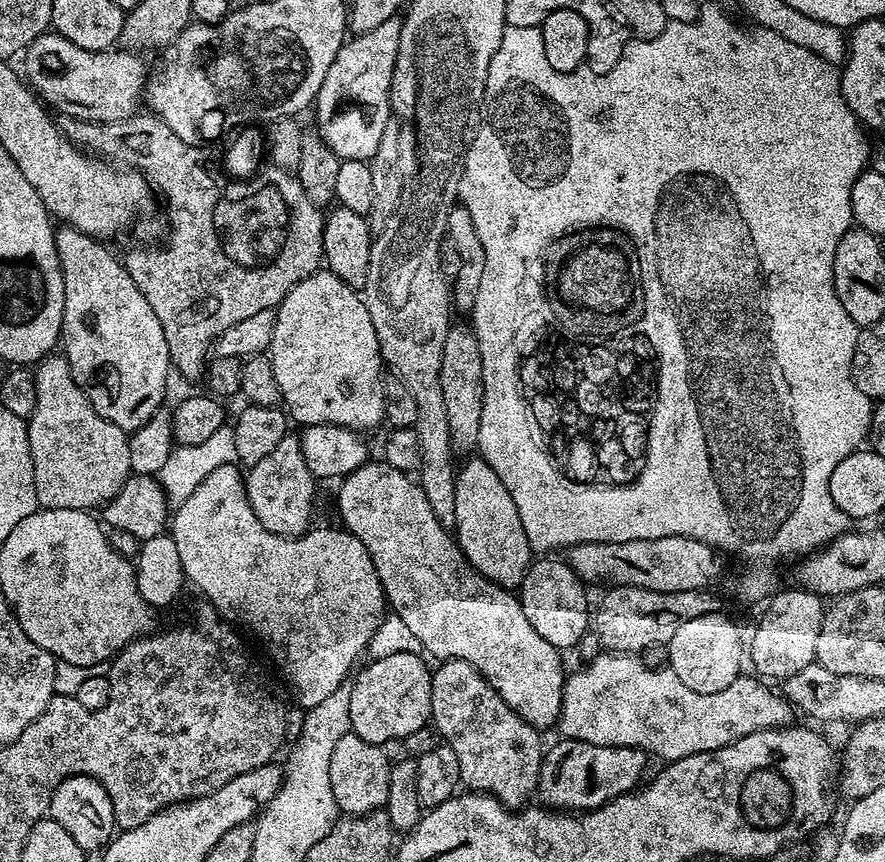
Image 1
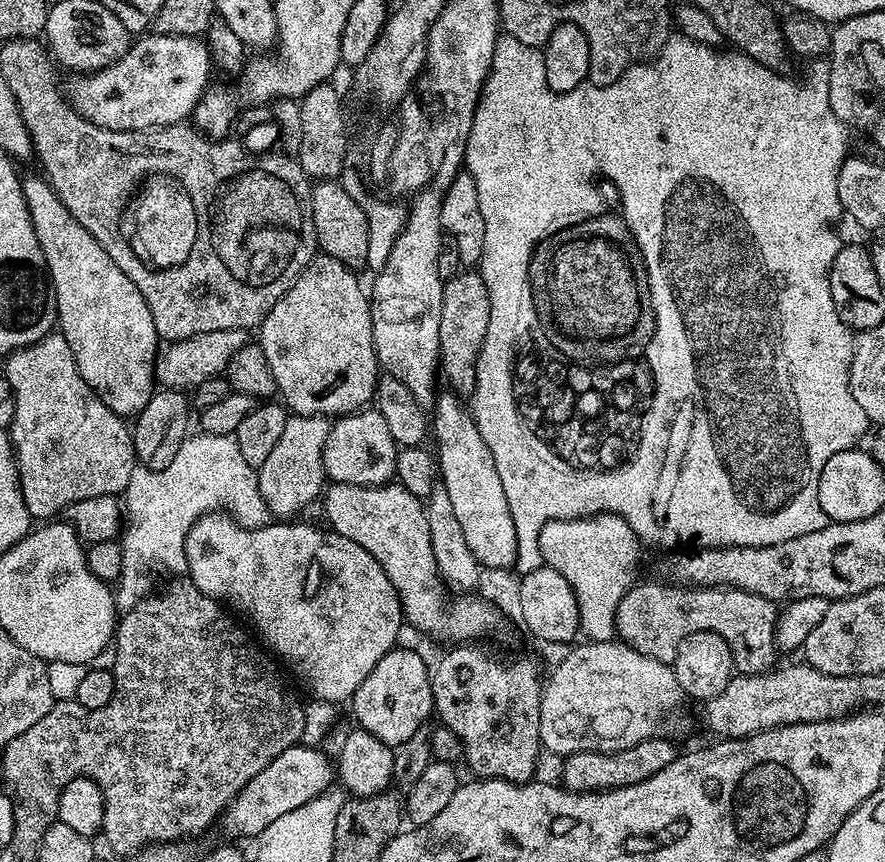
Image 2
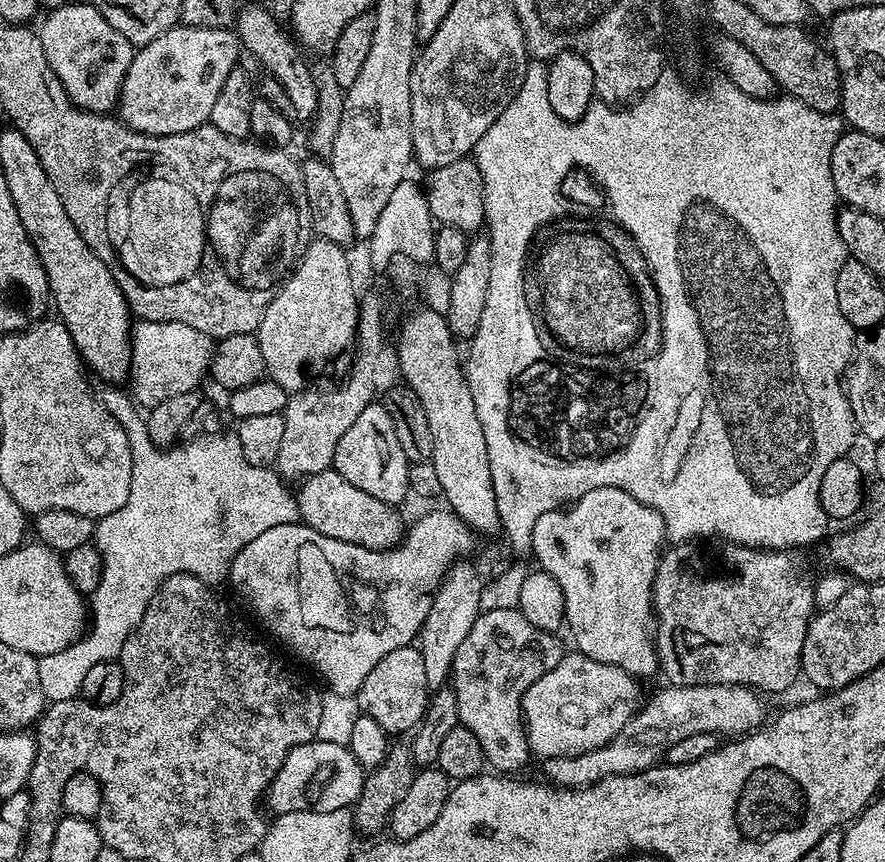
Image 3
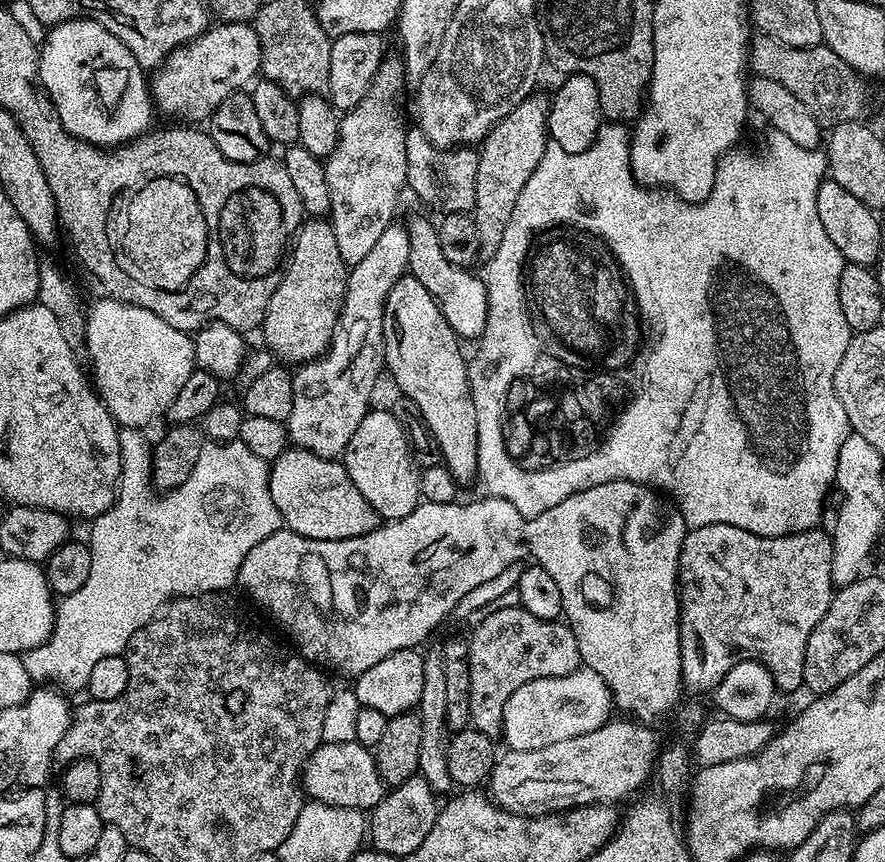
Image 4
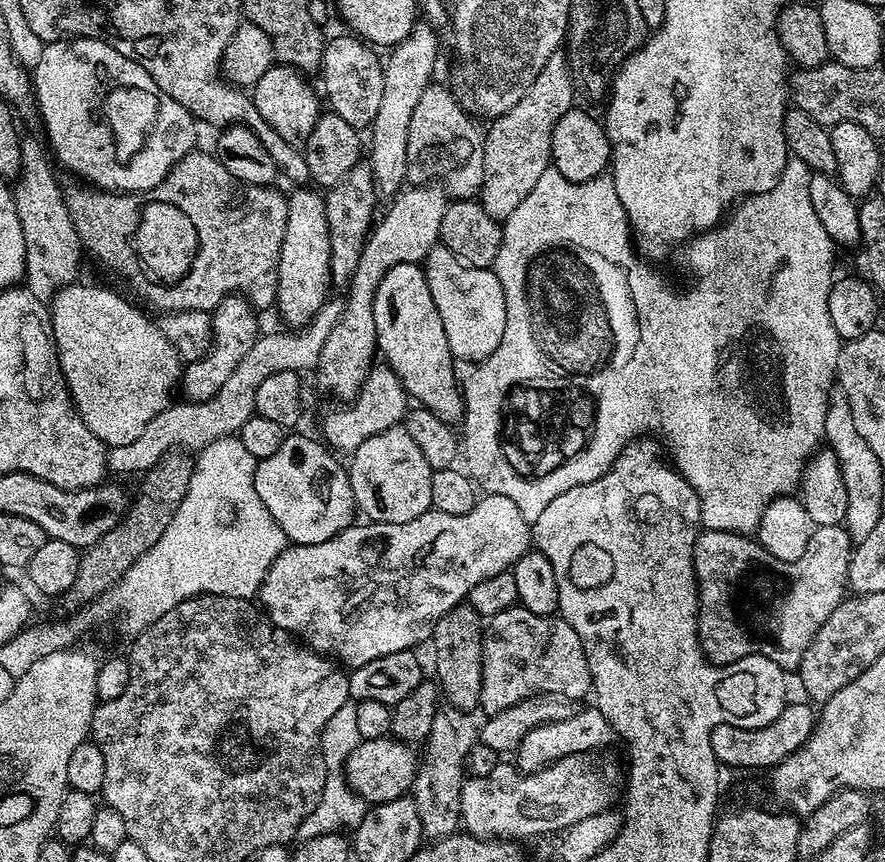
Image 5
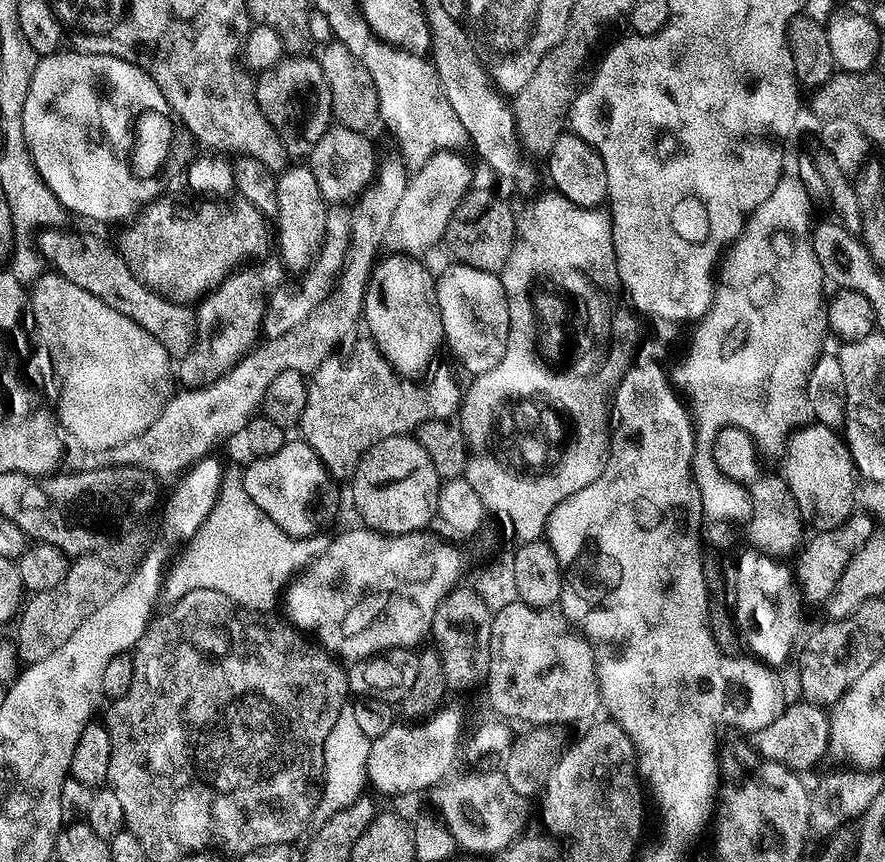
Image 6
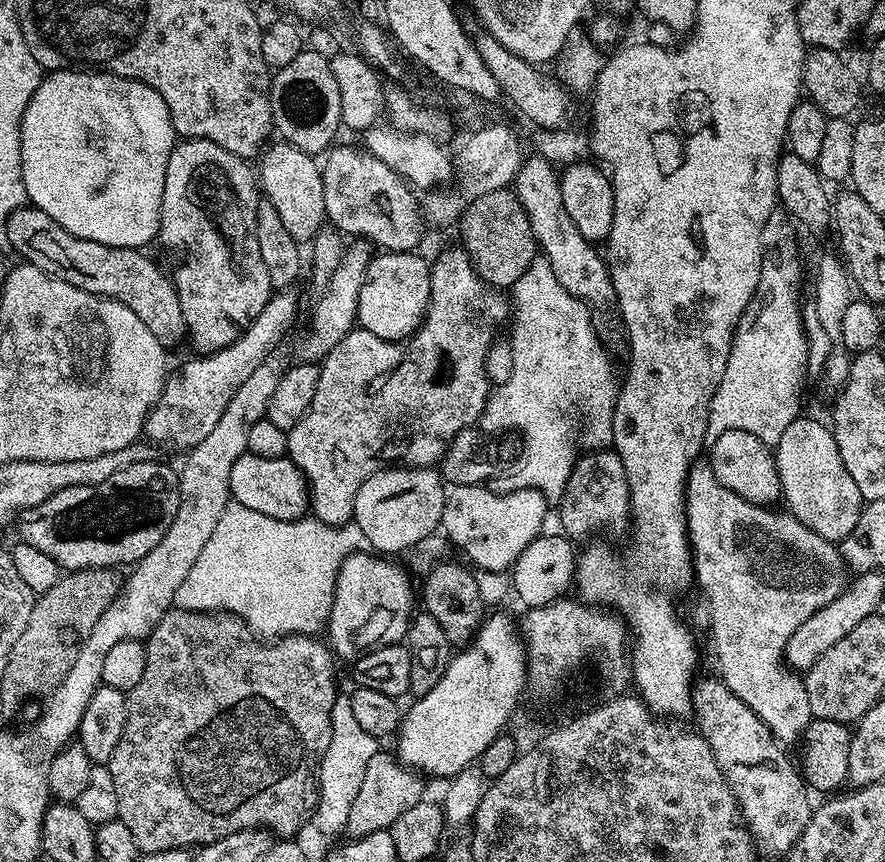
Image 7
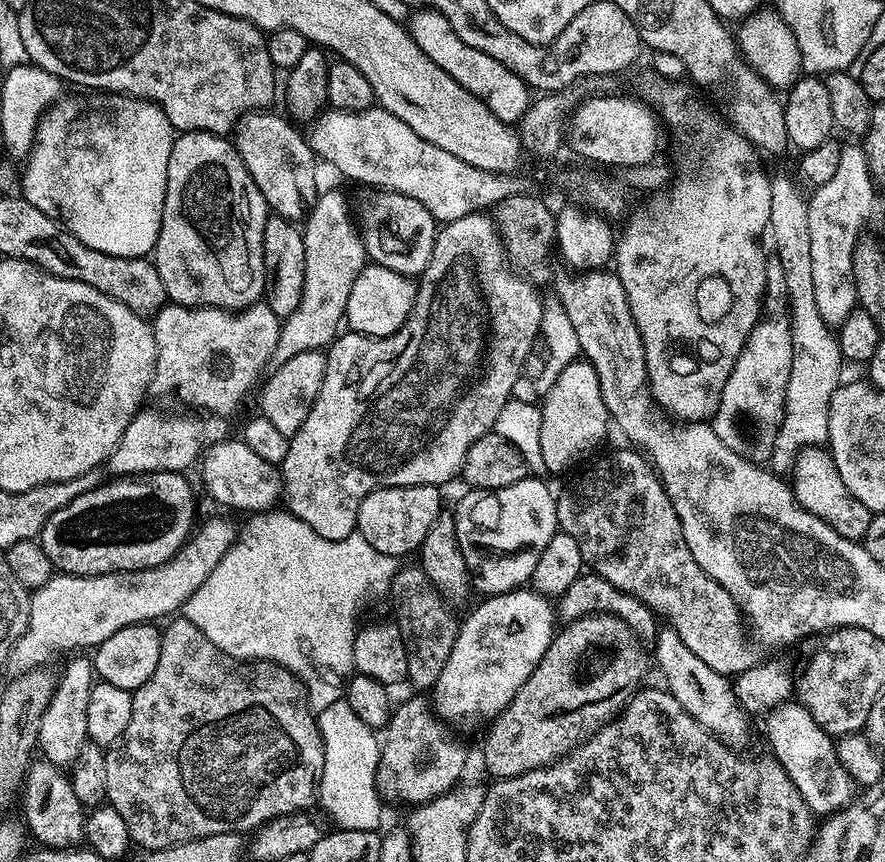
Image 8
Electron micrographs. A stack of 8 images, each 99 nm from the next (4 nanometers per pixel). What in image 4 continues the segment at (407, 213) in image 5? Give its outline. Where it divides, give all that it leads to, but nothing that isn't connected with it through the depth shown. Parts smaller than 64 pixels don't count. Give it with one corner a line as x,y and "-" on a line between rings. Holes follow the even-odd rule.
394,222
385,230
378,243
362,258
362,262
351,265
348,281
344,287
344,301
340,307
340,317
328,344
328,351
323,356
299,365
292,372
294,382
294,407
290,410
288,425
289,441
297,448
305,448
327,460
343,457
350,437
362,418
373,407
372,395
376,392
376,383
380,380
380,372
385,371
384,366
384,307
386,298
394,286
409,271
411,258
411,238
409,229
400,222

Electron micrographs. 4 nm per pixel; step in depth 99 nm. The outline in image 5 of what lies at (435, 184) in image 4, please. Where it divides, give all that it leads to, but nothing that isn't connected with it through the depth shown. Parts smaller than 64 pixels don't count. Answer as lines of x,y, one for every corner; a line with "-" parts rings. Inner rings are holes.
439,82
429,84
422,98
418,98
418,106
414,106
414,114
410,117
410,134
406,142
409,185
438,182
452,200
479,197
484,181
484,137
481,129
476,129
477,121
465,112
452,97
451,90
443,88

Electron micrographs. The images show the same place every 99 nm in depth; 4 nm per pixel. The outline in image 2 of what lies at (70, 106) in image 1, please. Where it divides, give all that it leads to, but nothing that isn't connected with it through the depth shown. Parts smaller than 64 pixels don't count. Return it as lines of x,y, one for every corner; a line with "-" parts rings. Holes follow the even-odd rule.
144,34
139,38
133,39
128,45
128,53
122,58
118,58
110,66
106,66
97,72
89,72
87,74
72,74
69,75
67,84
66,80
66,95
72,103
78,114
82,114
90,122
94,122
94,126
102,126
106,130
114,130
115,132
146,132
157,128
168,128
172,124
179,124
187,121
195,113
196,104
204,96
210,87
208,79
212,76
212,68
214,69
214,61
211,51
203,39
194,36
161,36
159,34

